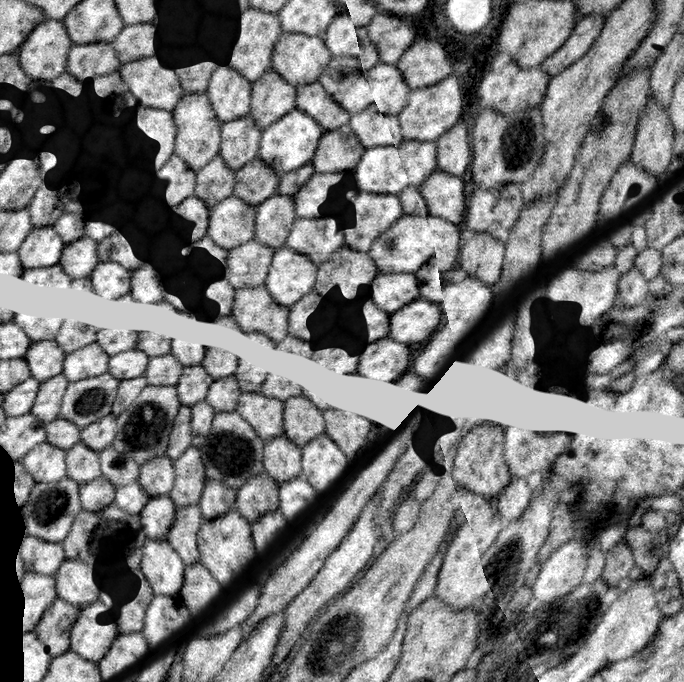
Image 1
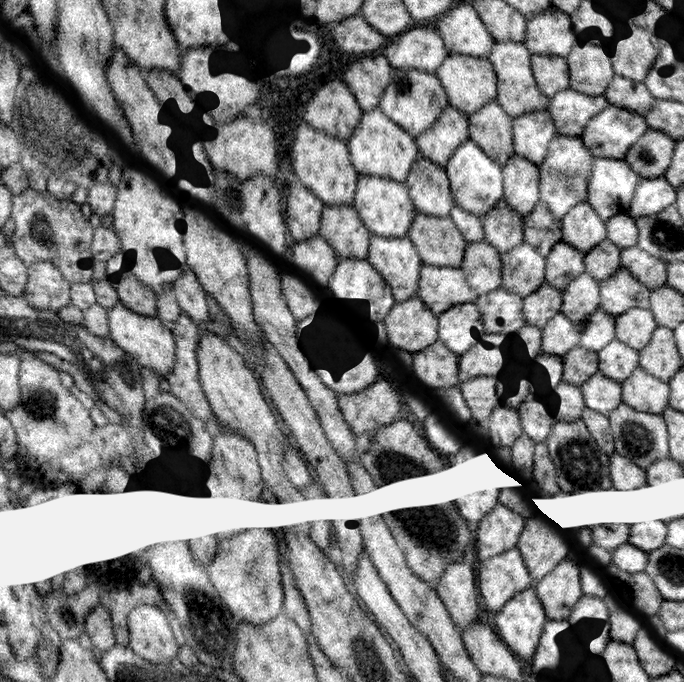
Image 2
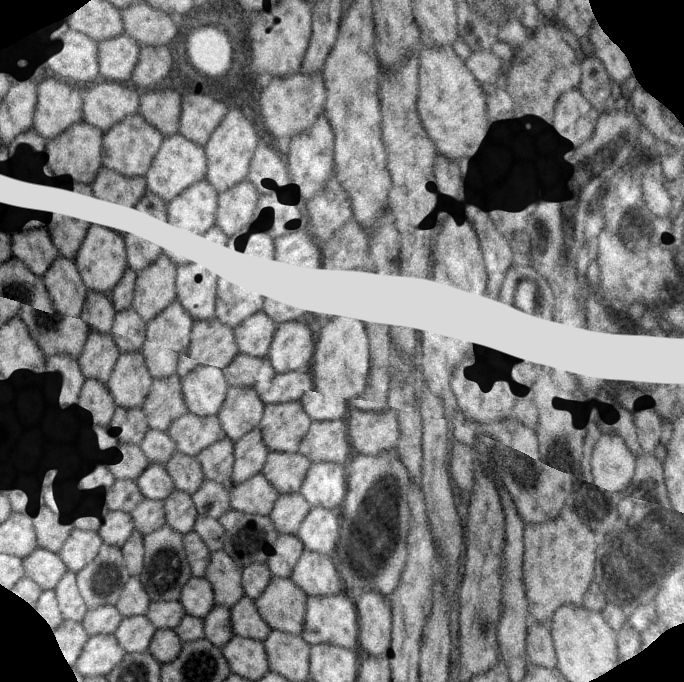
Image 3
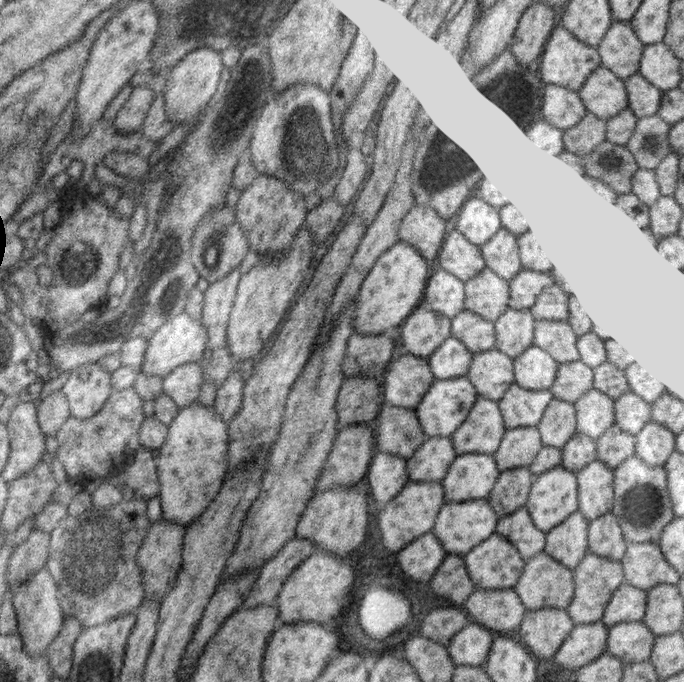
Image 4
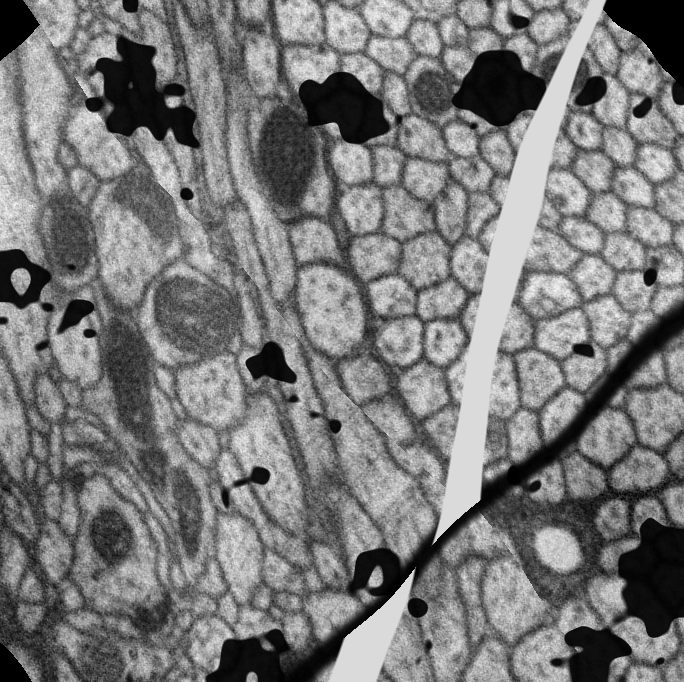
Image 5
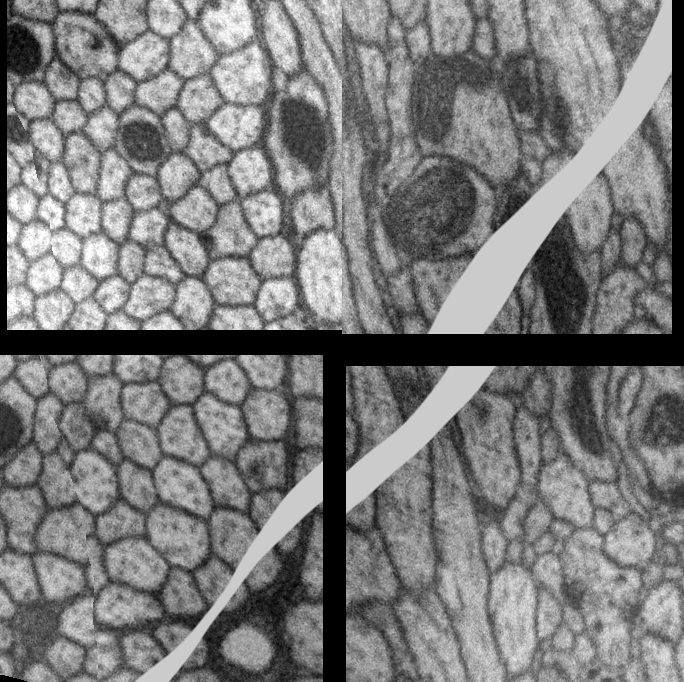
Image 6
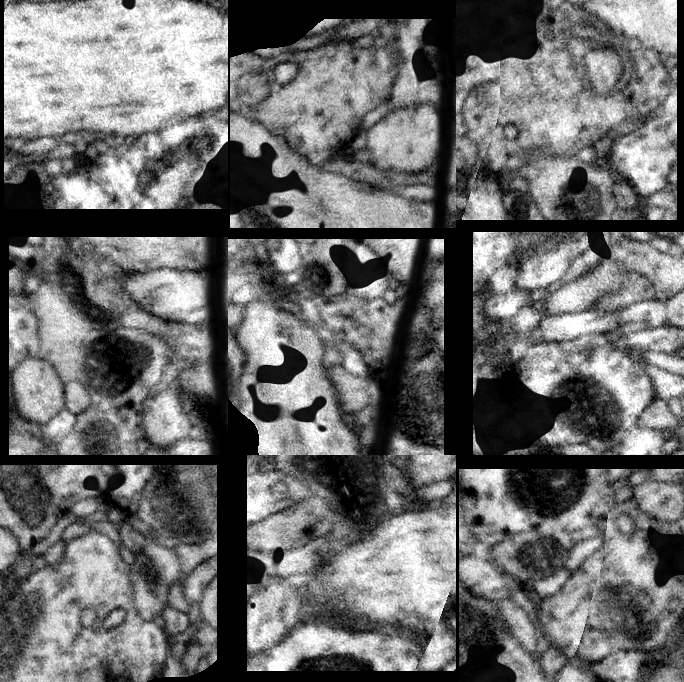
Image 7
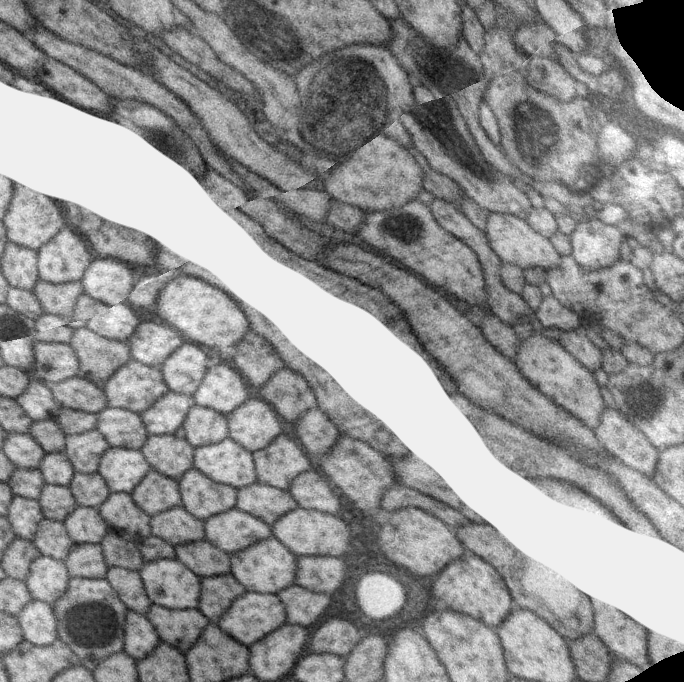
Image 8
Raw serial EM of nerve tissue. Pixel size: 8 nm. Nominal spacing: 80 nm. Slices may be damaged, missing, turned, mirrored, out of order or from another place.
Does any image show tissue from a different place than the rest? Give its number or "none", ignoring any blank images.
7

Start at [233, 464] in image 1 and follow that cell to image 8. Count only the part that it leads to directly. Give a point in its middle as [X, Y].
[16, 349]

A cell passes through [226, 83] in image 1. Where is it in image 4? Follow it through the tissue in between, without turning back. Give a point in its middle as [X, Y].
[604, 538]

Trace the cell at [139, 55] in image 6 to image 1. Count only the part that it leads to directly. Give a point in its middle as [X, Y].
[163, 571]

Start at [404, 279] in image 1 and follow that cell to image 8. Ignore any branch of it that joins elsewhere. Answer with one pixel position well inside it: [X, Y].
[202, 427]

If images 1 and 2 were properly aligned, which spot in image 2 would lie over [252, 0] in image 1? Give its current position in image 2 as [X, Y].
[512, 30]

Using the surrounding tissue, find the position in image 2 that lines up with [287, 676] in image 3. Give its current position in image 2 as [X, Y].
[573, 610]

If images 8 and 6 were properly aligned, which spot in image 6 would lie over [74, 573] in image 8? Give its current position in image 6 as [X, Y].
[14, 373]

